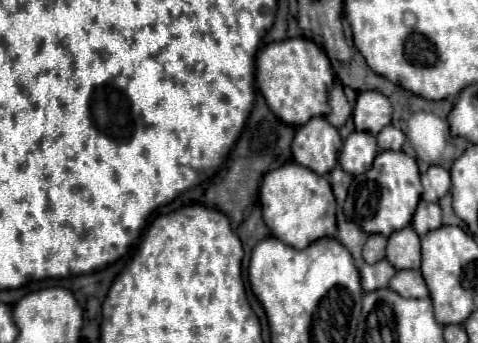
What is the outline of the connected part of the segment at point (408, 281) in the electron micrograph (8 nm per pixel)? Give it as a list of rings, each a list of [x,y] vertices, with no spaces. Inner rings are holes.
[[[397,270],[389,284],[391,290],[399,292],[405,298],[427,298],[427,286],[419,270]]]

